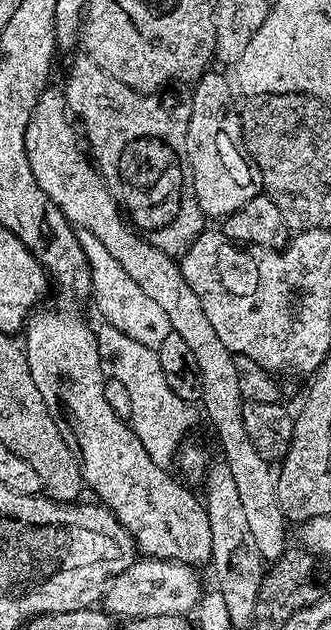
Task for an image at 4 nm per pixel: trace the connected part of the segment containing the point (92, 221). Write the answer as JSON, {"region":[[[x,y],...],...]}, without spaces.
{"region":[[[47,89],[42,92],[26,126],[24,145],[32,177],[36,177],[36,185],[40,185],[42,192],[50,198],[50,204],[64,213],[71,227],[92,233],[92,237],[96,237],[96,241],[100,241],[100,245],[104,245],[104,249],[108,249],[108,253],[120,261],[120,269],[124,269],[124,273],[128,273],[128,277],[132,277],[132,281],[144,289],[147,297],[156,301],[164,313],[168,313],[171,331],[180,333],[180,337],[184,337],[187,342],[188,349],[192,349],[192,357],[196,357],[196,365],[200,365],[200,407],[206,410],[206,415],[218,434],[218,443],[222,446],[221,456],[228,468],[232,469],[233,480],[236,481],[240,502],[245,510],[245,519],[249,522],[249,531],[253,534],[263,560],[277,560],[288,546],[288,520],[284,509],[280,509],[278,477],[272,463],[262,457],[249,440],[244,427],[244,400],[240,393],[240,381],[236,378],[235,356],[226,348],[224,341],[216,337],[216,329],[212,329],[208,317],[204,317],[200,297],[196,297],[188,281],[184,281],[182,268],[175,258],[156,249],[124,218],[118,202],[98,176],[98,168],[84,150],[79,128],[70,114],[70,108],[66,106],[66,97],[61,90]]]}

